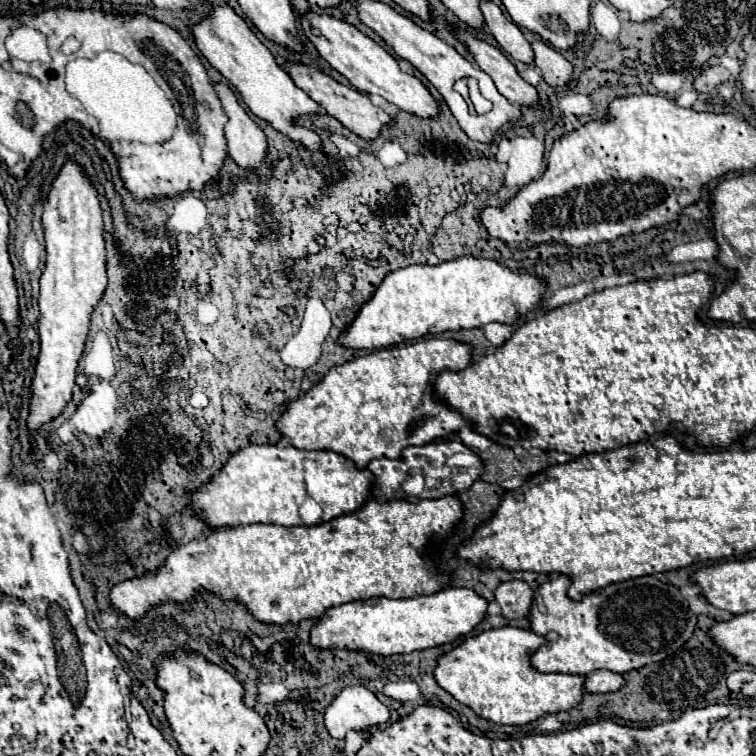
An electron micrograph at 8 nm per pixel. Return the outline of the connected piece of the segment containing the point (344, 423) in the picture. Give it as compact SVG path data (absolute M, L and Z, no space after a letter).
M422 339L402 347L386 347L372 351L370 355L356 357L344 365L332 367L320 383L316 383L310 391L302 393L298 399L286 401L286 411L276 421L276 429L282 437L288 437L296 449L334 451L350 459L358 469L364 469L370 459L398 459L402 449L406 449L408 445L430 443L468 425L462 415L450 411L444 403L436 403L432 399L432 393L434 383L444 369L462 369L470 365L470 353L470 345L452 339Z

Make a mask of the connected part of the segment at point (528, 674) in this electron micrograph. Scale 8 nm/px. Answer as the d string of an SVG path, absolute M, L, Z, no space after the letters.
M516 627L488 629L466 637L452 651L444 653L434 667L436 683L456 701L468 705L478 717L496 725L524 725L546 713L568 711L582 701L582 675L538 673L530 665L534 649L542 645L542 637Z

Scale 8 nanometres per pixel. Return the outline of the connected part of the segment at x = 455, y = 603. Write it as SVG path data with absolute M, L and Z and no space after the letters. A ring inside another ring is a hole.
M448 587L432 595L416 595L410 599L372 597L370 601L350 601L328 609L310 629L310 645L314 649L348 649L374 655L412 653L470 633L486 615L488 603L472 589Z

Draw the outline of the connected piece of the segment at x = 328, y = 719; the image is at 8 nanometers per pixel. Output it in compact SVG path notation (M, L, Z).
M350 685L342 689L328 705L324 723L332 737L344 739L350 729L364 731L382 725L390 719L390 711L378 697L362 685Z

